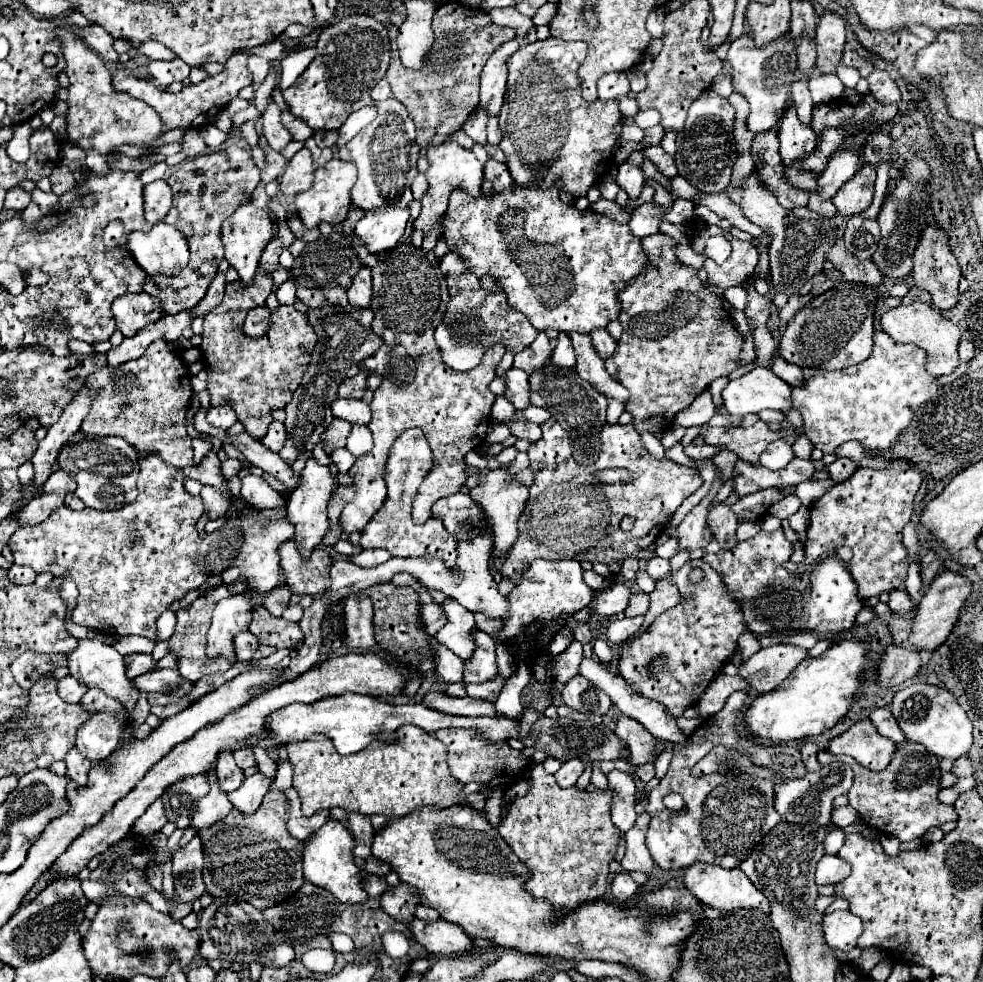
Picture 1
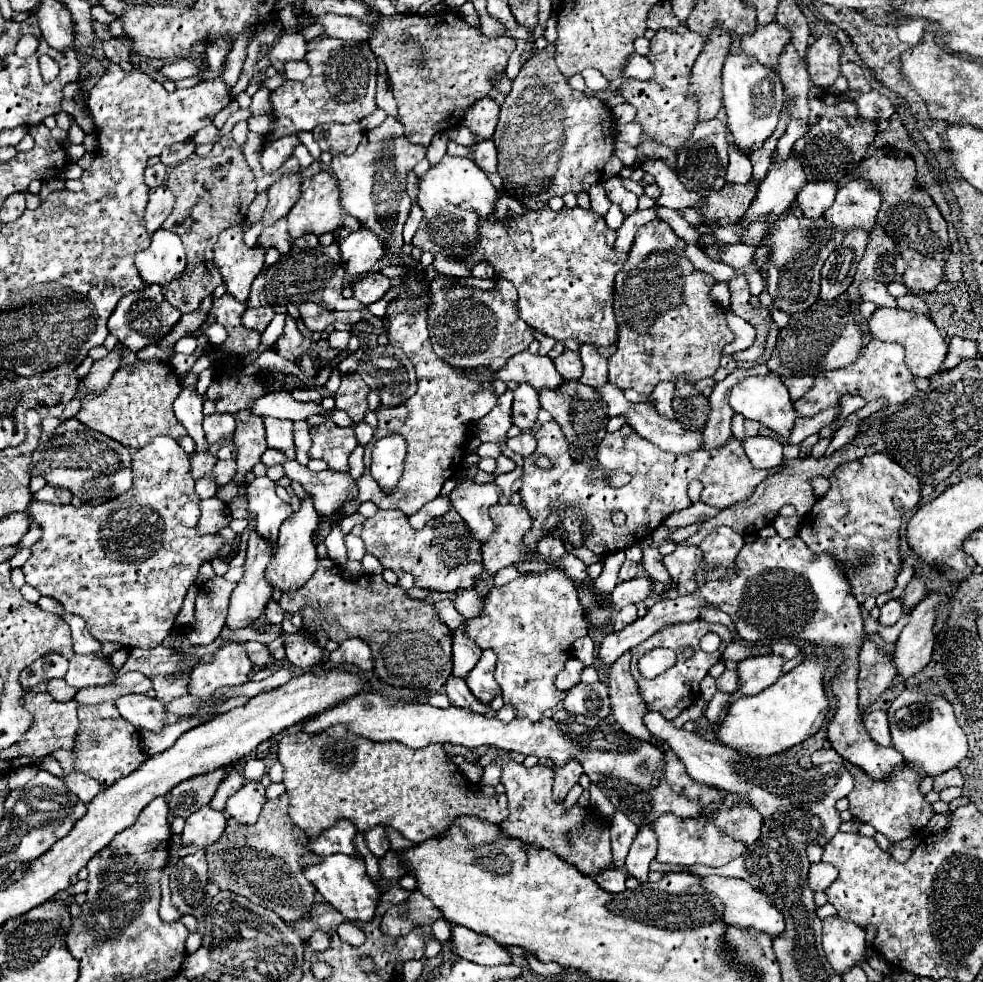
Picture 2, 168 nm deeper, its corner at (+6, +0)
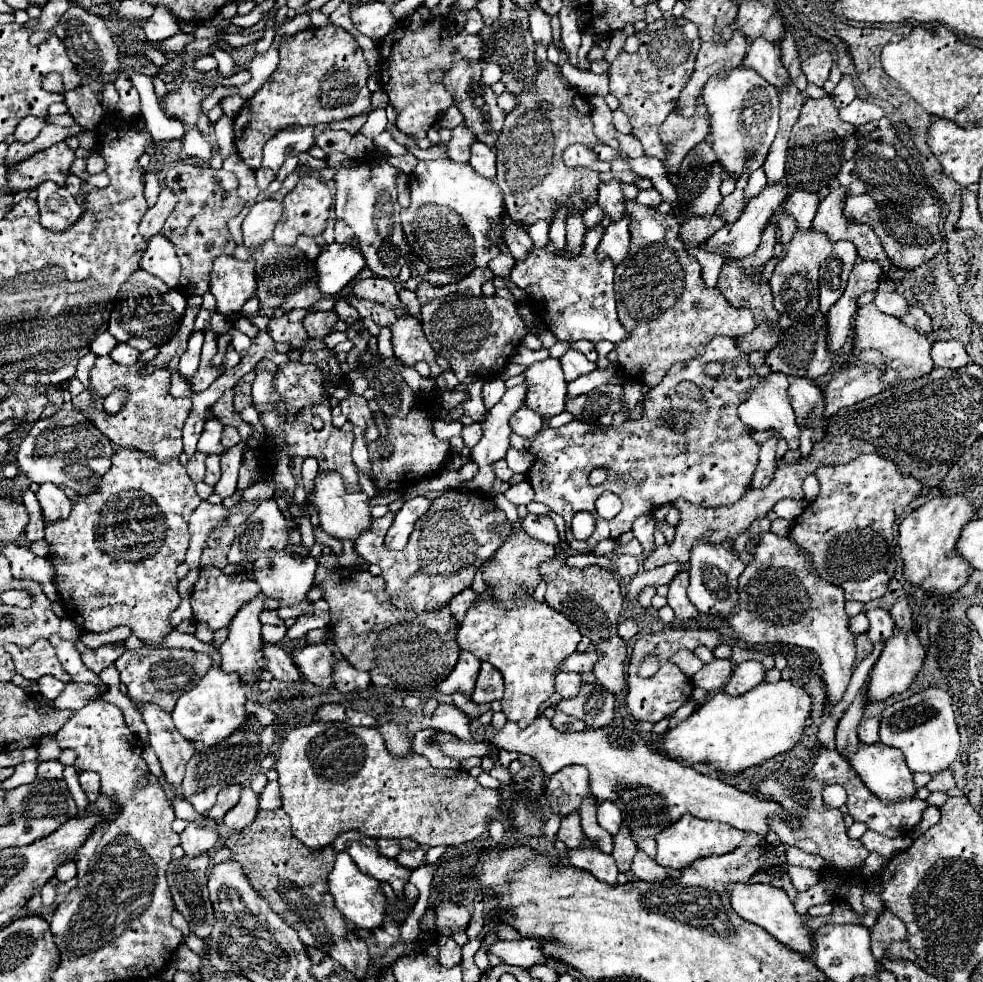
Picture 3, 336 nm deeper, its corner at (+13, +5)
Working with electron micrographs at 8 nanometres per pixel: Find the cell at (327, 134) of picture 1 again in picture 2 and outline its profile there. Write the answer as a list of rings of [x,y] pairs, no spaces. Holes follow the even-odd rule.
[[[359,122],[353,124],[319,124],[313,130],[315,142],[321,150],[335,154],[353,154],[363,138],[363,128]]]

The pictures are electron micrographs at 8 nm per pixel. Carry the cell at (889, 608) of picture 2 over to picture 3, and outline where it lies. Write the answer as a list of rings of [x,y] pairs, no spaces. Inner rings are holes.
[[[870,609],[866,617],[870,621],[870,629],[866,633],[868,639],[872,641],[872,645],[884,645],[894,635],[894,619],[884,609]]]

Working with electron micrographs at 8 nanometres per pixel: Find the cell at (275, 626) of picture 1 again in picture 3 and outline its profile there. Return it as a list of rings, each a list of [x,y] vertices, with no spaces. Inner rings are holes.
[[[320,643],[320,645],[304,645],[304,647],[296,647],[292,653],[294,663],[298,665],[300,673],[314,685],[318,687],[334,687],[332,681],[332,661],[334,655],[328,649],[328,645]]]

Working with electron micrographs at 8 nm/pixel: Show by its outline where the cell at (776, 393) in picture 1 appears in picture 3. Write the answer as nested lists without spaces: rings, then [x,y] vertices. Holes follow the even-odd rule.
[[[784,373],[766,375],[764,383],[760,383],[756,389],[752,389],[750,397],[738,407],[738,415],[750,429],[774,431],[782,439],[786,439],[792,449],[796,449],[798,439],[800,439],[800,427],[794,419],[794,409],[792,409],[790,397],[788,397],[788,385],[790,385],[790,381],[788,381],[788,375],[784,375]]]

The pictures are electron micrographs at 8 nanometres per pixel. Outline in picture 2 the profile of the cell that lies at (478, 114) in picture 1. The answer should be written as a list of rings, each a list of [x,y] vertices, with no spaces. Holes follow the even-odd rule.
[[[483,140],[473,146],[473,160],[475,164],[485,170],[485,172],[495,172],[497,170],[497,150],[493,140]]]

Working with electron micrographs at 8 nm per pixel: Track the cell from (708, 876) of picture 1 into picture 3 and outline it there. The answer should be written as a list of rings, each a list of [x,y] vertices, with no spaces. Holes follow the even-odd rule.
[[[736,883],[730,889],[730,899],[732,899],[734,911],[742,919],[766,929],[772,937],[776,937],[782,945],[790,947],[792,951],[798,951],[798,953],[804,953],[804,955],[812,953],[812,935],[814,933],[806,927],[806,919],[794,911],[794,905],[788,899],[784,889],[778,889],[778,887],[772,887],[772,885]]]

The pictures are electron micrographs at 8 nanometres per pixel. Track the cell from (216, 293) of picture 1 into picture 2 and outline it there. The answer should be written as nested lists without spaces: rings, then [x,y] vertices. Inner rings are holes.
[[[207,296],[207,298],[201,302],[201,306],[197,308],[197,312],[183,314],[183,316],[179,318],[179,322],[173,326],[171,334],[167,334],[167,338],[163,338],[161,344],[169,344],[169,346],[171,346],[171,344],[175,344],[179,338],[183,338],[183,336],[199,330],[201,324],[207,320],[207,314],[209,314],[209,310],[211,310],[211,302],[213,302],[213,296]]]

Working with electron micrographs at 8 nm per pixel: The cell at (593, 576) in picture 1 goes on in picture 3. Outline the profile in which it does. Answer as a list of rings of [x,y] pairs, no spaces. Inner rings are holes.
[[[522,529],[518,535],[510,533],[506,537],[506,541],[502,543],[502,547],[496,551],[496,555],[484,563],[484,583],[486,587],[492,589],[492,593],[496,593],[496,597],[500,597],[502,601],[512,601],[512,597],[516,597],[516,585],[524,585],[524,589],[528,589],[528,595],[534,593],[538,581],[540,581],[540,573],[538,573],[538,565],[550,557],[556,555],[556,547],[554,545],[546,545],[542,541],[536,541],[532,537],[528,537]]]

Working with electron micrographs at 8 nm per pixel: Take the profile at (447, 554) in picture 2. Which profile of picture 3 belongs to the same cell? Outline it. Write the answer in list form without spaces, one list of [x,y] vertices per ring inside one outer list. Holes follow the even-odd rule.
[[[448,489],[442,499],[434,499],[432,507],[426,511],[426,543],[422,537],[412,537],[410,545],[402,551],[386,549],[384,535],[392,525],[392,519],[392,513],[374,519],[372,527],[356,539],[354,549],[368,563],[376,563],[382,569],[390,603],[398,609],[410,609],[416,613],[442,609],[452,597],[456,597],[456,593],[468,589],[476,571],[496,553],[494,541],[496,547],[500,547],[510,531],[504,511],[496,507],[492,497],[480,497],[480,493],[464,493],[456,489]]]

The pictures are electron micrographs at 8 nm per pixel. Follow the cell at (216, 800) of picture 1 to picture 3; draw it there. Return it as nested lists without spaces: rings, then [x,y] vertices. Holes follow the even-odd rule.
[[[188,823],[188,827],[180,833],[182,837],[182,849],[188,857],[196,857],[202,853],[208,853],[216,841],[218,841],[218,833],[208,829],[208,827],[200,827],[196,823]]]

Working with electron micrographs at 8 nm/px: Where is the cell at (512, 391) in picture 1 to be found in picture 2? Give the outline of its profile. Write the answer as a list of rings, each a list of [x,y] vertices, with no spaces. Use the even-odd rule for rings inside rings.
[[[519,384],[515,390],[513,400],[513,424],[521,430],[531,430],[537,418],[537,412],[541,410],[537,400],[537,390],[527,384]]]

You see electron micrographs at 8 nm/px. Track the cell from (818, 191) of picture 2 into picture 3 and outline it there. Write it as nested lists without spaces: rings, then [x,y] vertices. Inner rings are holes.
[[[794,191],[794,193],[790,193],[788,201],[784,203],[784,211],[794,217],[798,229],[810,229],[812,219],[818,211],[818,203],[820,203],[820,199],[816,193]]]

